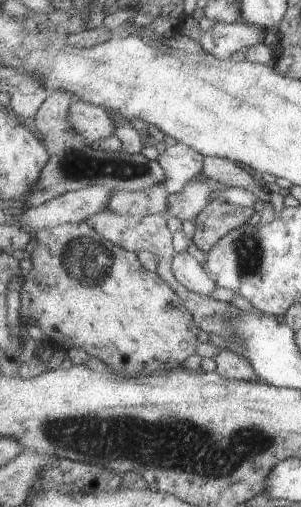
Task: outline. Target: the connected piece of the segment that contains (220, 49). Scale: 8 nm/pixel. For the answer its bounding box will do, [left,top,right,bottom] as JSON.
[199,22,268,60]

